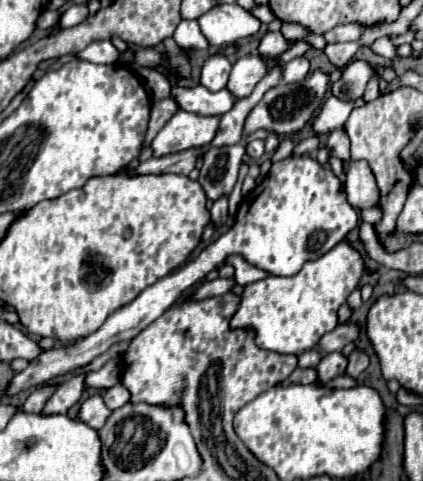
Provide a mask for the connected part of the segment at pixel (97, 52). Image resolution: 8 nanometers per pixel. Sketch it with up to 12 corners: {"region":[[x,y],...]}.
{"region":[[95,41],[77,53],[91,63],[115,63],[117,49],[111,41]]}

